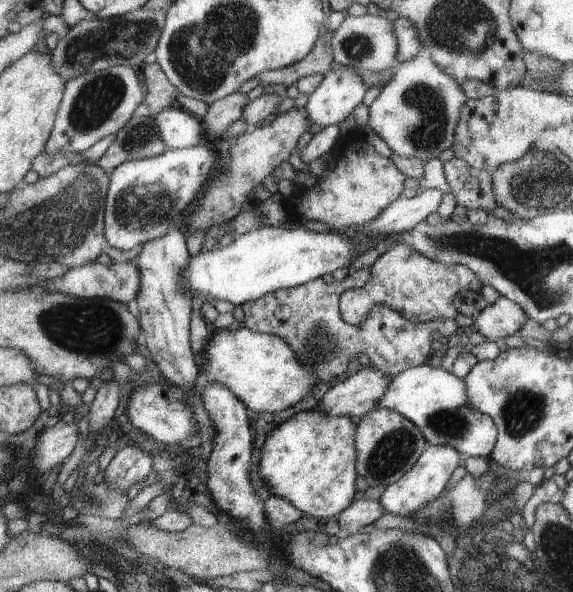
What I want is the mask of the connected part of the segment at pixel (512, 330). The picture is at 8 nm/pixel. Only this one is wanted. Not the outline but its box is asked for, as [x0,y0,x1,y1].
[470,296,526,342]

